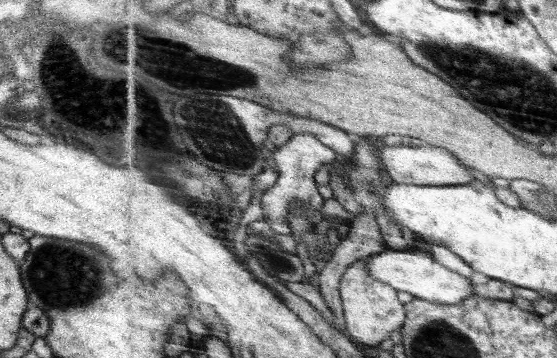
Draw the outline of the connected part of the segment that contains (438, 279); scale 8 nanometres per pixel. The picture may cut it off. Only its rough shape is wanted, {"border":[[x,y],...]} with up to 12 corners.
{"border":[[386,250],[367,269],[399,291],[442,304],[477,295],[433,253]]}

